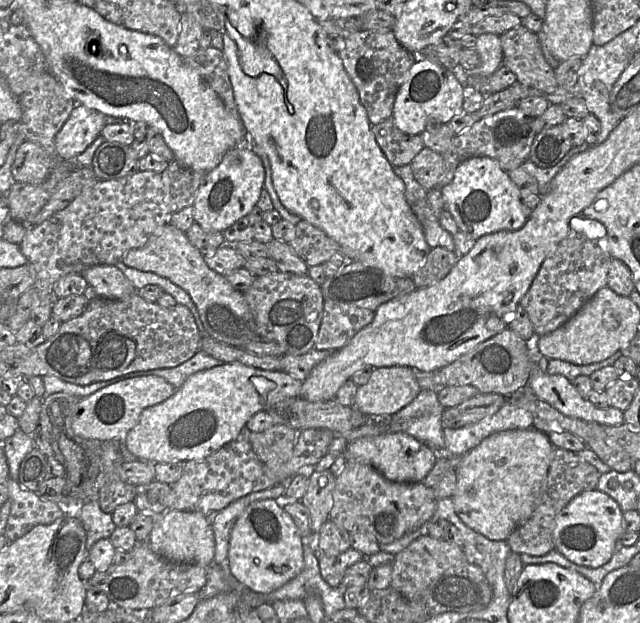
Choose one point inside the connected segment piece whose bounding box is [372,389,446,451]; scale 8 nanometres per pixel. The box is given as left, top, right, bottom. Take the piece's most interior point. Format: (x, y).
(421, 419)

